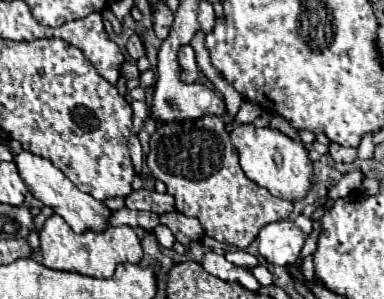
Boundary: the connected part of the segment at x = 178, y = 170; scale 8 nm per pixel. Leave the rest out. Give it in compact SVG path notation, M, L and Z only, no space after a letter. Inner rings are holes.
M220 116L160 124L150 136L146 164L152 176L166 184L166 192L174 196L180 214L198 218L206 236L242 250L256 240L264 224L288 218L294 208L294 202L276 198L246 178Z

